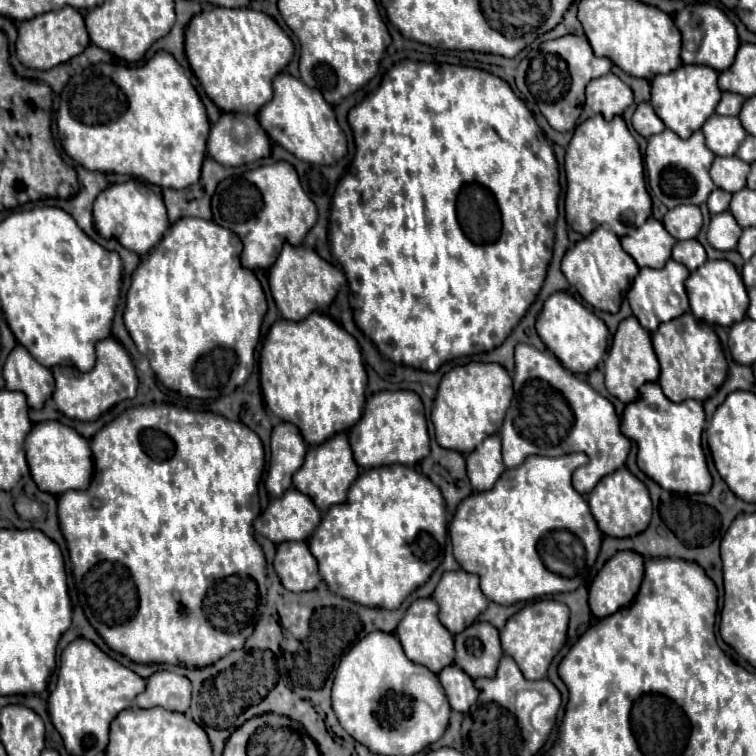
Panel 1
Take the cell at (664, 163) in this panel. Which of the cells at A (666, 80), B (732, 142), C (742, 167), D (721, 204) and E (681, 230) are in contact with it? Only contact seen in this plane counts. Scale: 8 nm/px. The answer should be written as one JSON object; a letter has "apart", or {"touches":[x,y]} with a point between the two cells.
{"A":{"touches":[679,135]},"B":{"touches":[705,143]},"C":{"touches":[709,172]},"D":{"touches":[709,194]},"E":{"touches":[684,204]}}

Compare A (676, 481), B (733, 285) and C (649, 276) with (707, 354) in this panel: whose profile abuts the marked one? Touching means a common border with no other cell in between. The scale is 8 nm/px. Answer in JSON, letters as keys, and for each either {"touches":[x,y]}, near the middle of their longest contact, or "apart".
{"A":{"touches":[676,401]},"B":{"touches":[701,319]},"C":{"touches":[669,320]}}

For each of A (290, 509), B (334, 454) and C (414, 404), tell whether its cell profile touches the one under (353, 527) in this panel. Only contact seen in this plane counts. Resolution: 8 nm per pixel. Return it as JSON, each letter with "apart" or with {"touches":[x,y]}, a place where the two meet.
{"A":{"touches":[315,528]},"B":{"touches":[346,495]},"C":{"touches":[389,464]}}

